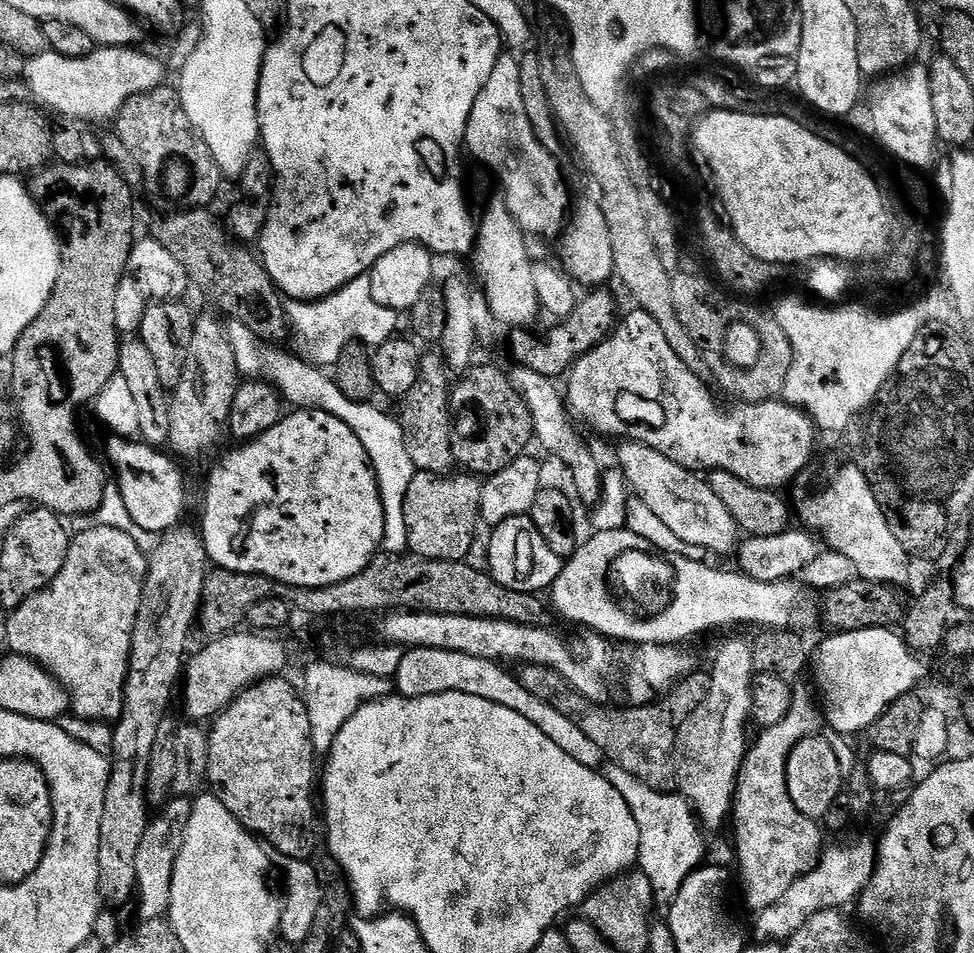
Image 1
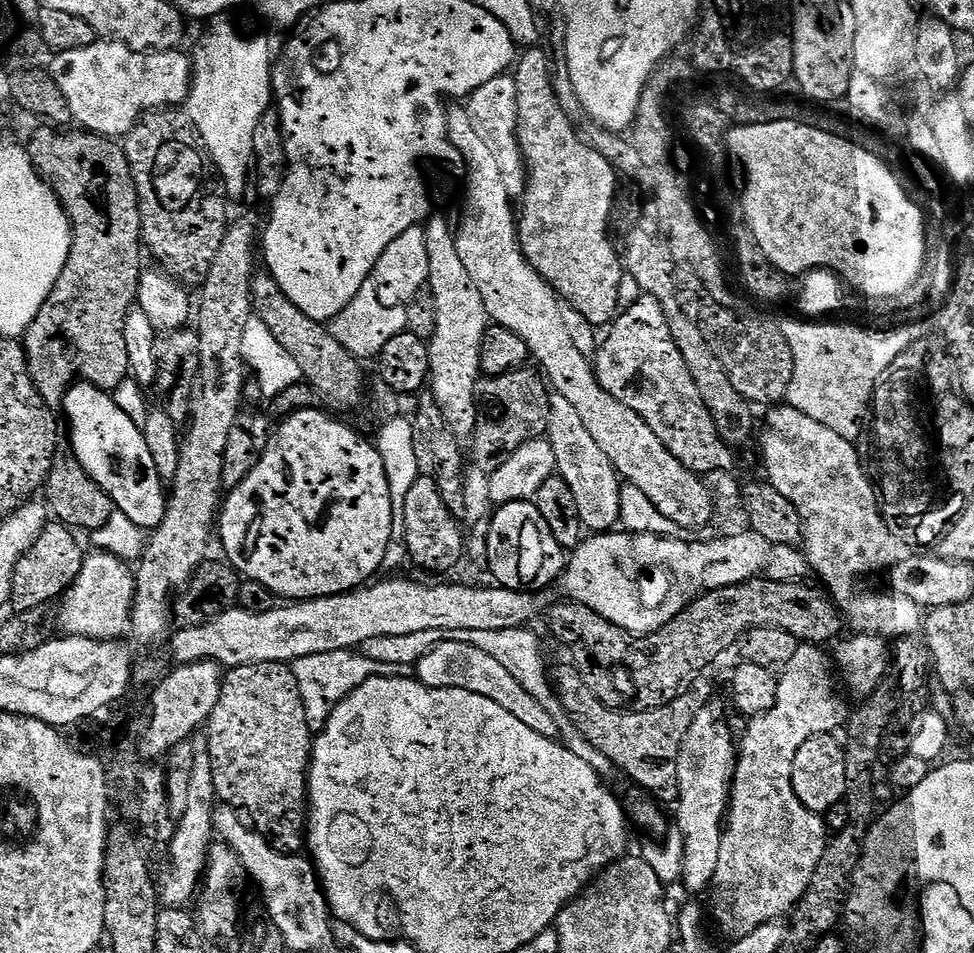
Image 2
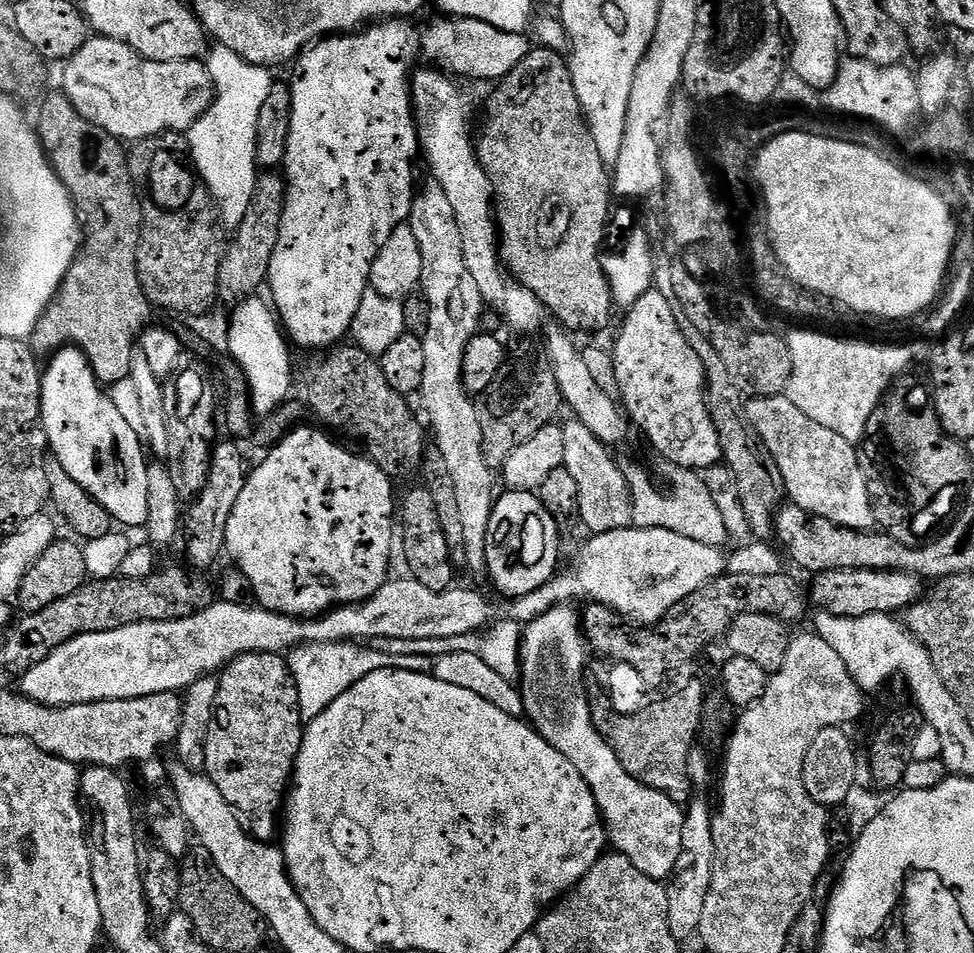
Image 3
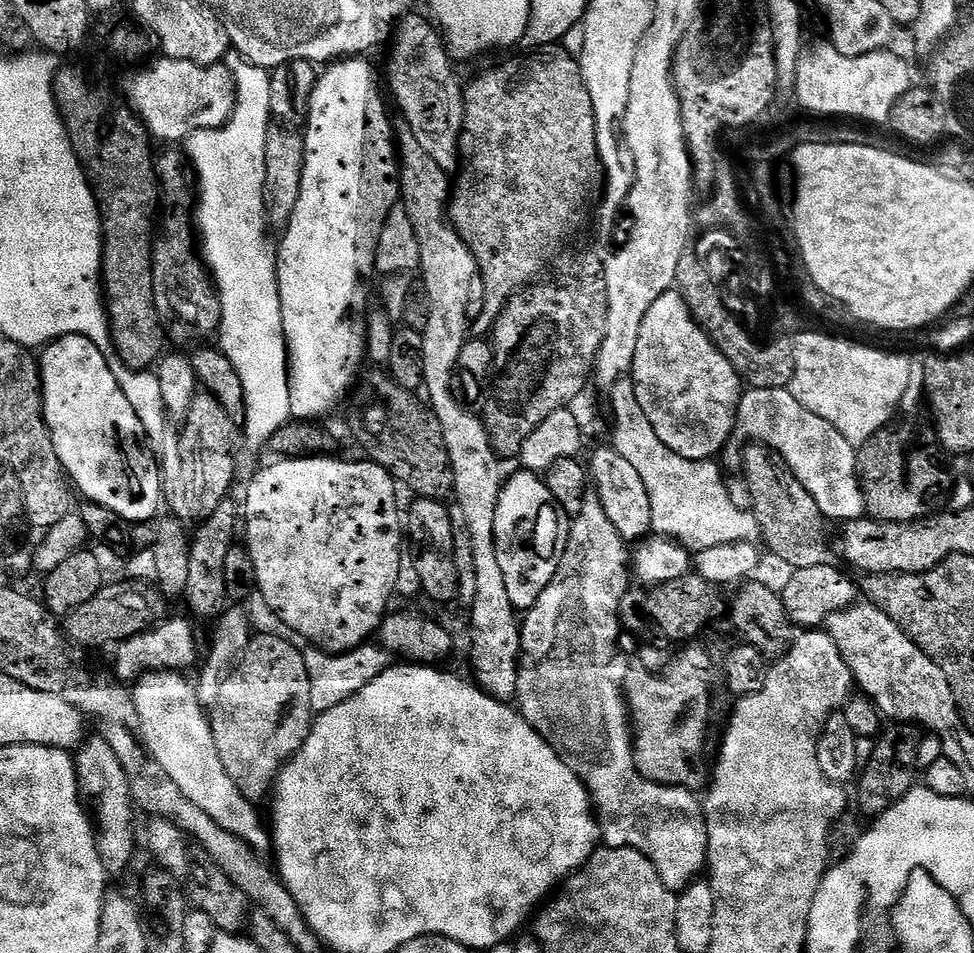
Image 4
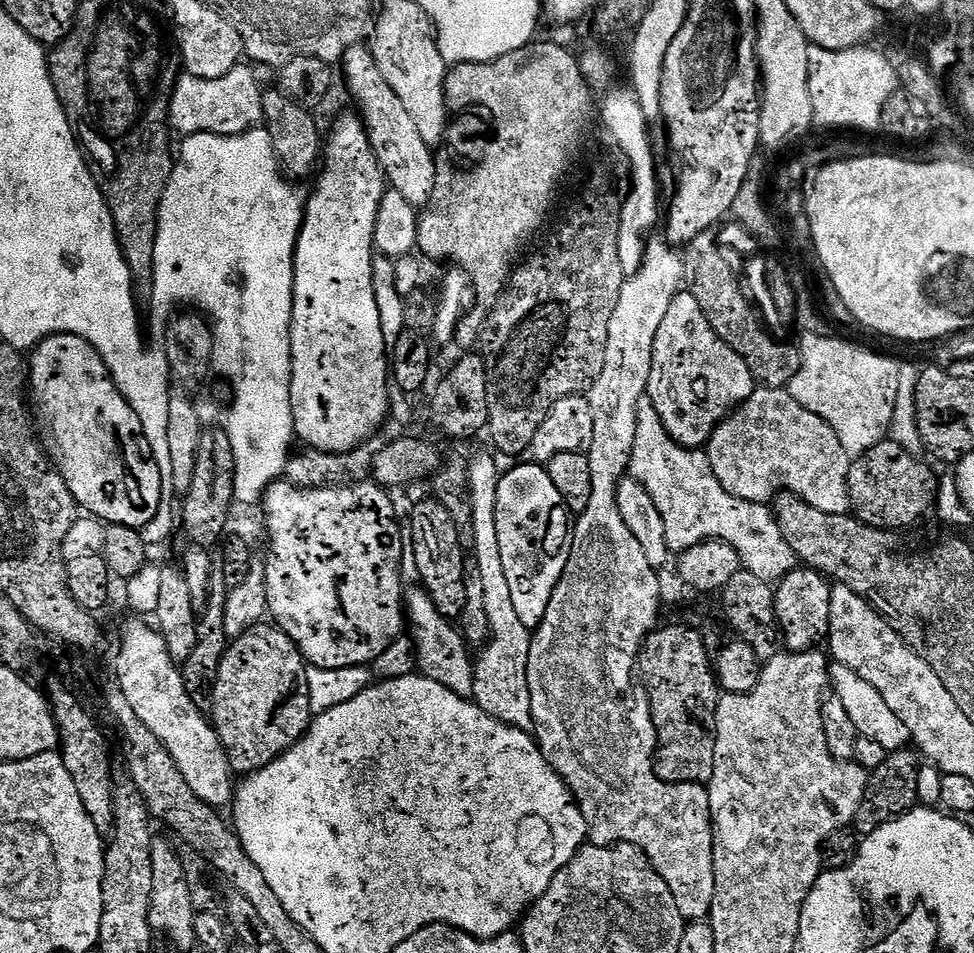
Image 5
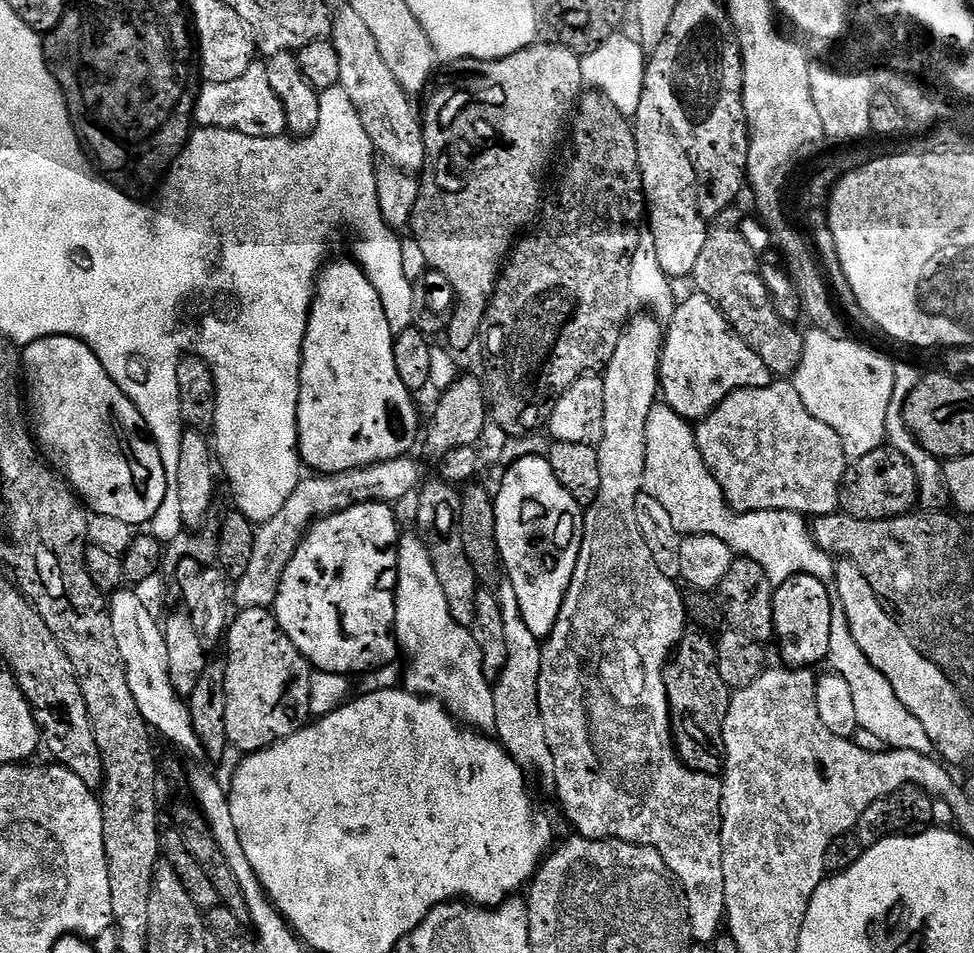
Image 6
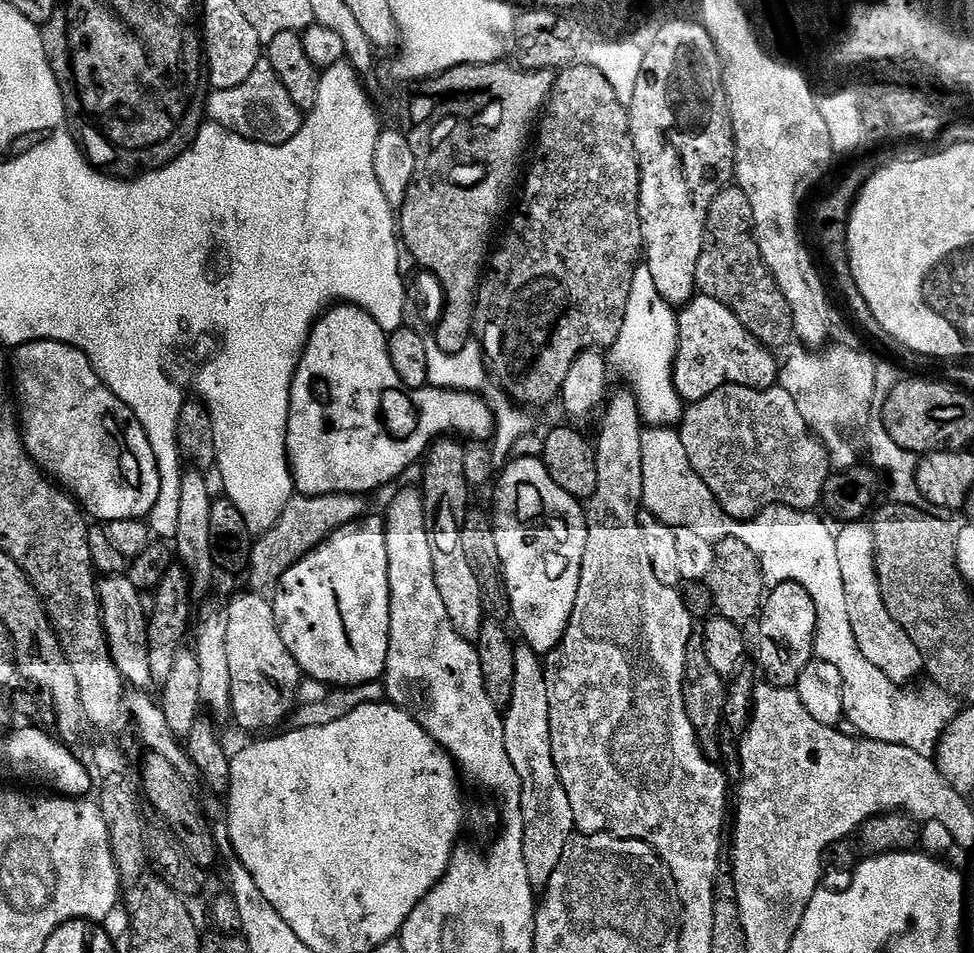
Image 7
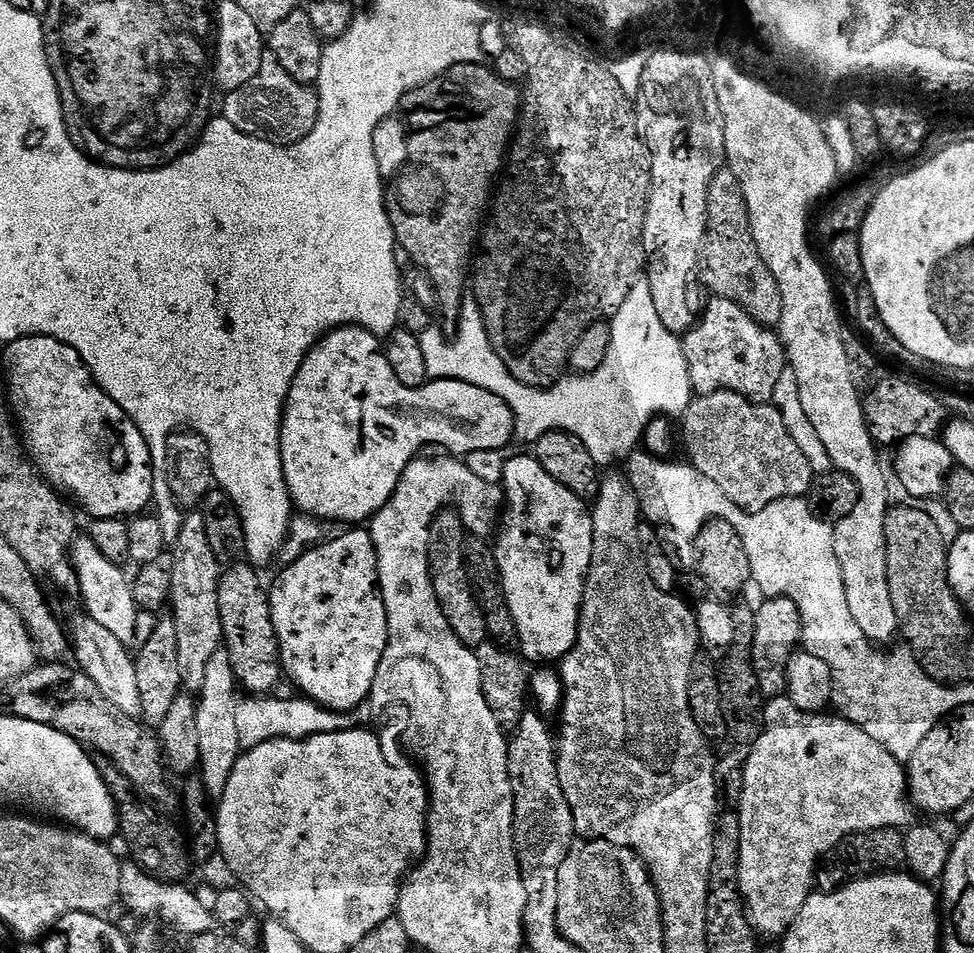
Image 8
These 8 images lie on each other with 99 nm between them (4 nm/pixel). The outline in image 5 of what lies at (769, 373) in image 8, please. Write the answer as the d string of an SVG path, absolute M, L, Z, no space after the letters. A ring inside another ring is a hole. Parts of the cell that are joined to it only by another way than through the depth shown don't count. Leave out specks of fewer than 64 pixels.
M680 290L654 338L646 398L658 410L670 438L684 448L703 449L729 412L739 408L758 387L750 366L722 342L713 325L690 292Z

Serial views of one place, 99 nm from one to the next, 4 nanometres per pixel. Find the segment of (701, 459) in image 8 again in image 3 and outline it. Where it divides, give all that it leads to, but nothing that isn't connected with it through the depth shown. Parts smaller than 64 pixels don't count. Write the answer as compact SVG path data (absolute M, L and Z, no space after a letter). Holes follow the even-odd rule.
M788 394L753 399L748 416L768 441L770 454L786 470L786 490L797 506L847 528L877 527L874 496L868 493L868 480L853 441L810 418Z

